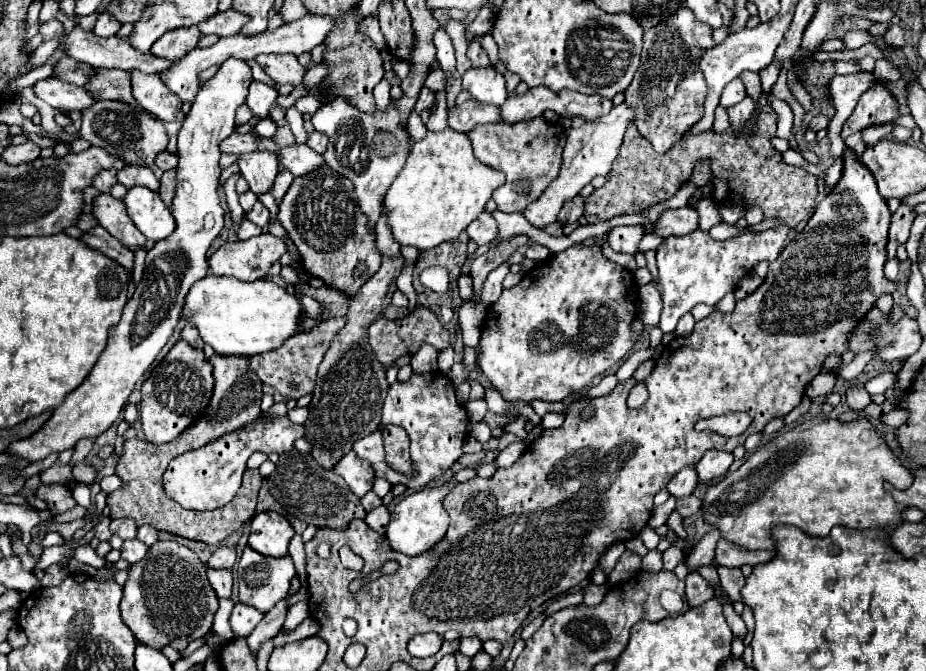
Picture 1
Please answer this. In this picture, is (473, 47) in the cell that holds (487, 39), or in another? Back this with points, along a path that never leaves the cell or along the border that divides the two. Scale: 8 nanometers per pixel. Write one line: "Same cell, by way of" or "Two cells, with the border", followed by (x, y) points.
Two cells, with the border (479, 41), (482, 48), (484, 48), (484, 50), (487, 52), (492, 66)

